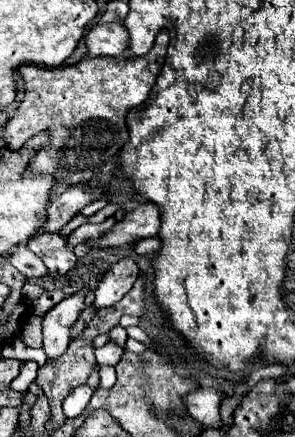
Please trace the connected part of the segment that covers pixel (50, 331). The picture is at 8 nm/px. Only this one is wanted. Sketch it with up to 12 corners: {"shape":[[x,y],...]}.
{"shape":[[87,288],[43,316],[43,350],[59,358],[83,312]]}

